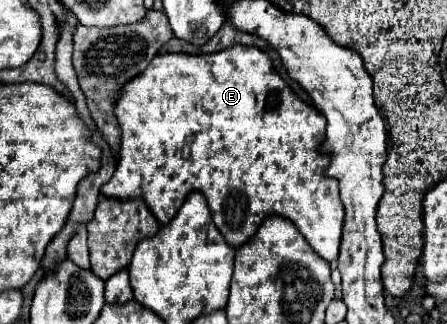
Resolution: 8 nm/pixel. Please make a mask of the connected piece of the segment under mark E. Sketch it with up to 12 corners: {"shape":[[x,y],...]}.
{"shape":[[254,46],[156,54],[114,102],[110,198],[190,192],[338,258],[324,114]]}

